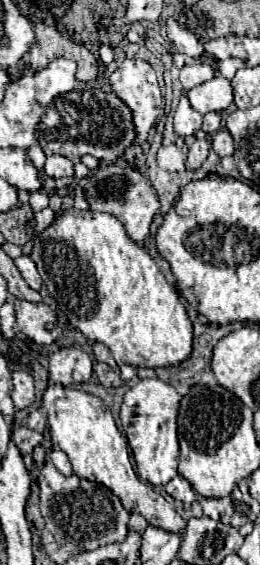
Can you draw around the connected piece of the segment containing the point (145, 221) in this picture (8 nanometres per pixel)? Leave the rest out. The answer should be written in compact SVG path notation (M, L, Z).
M101 164L95 172L89 174L89 178L81 180L81 186L91 204L91 210L117 216L131 240L141 242L149 234L153 216L159 212L159 198L143 174L123 164Z

